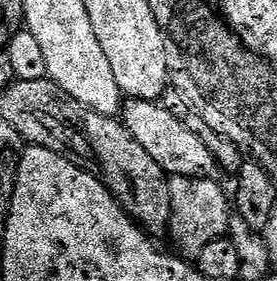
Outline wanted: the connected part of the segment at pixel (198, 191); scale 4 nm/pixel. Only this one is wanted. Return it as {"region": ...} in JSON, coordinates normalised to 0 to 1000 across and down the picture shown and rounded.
{"region":[[[621,626],[610,637],[610,758],[606,847],[625,847],[635,904],[653,915],[708,915],[733,886],[733,872],[762,872],[762,858],[801,847],[823,826],[834,776],[834,708],[812,698],[783,637],[693,637],[690,630]]]}

